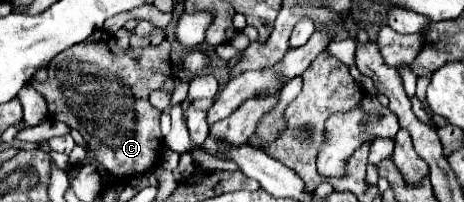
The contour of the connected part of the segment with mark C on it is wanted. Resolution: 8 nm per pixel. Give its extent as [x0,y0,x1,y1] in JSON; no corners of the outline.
[33,29,173,183]

